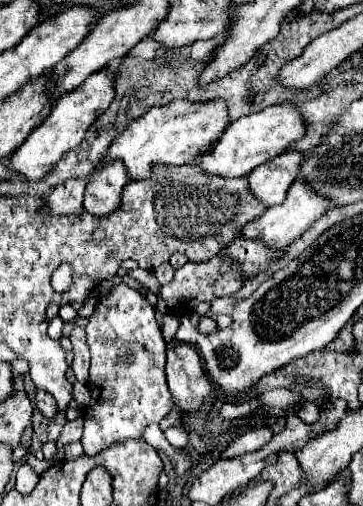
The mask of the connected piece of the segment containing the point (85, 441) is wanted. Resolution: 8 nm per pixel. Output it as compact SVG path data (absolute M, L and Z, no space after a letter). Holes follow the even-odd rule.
M126 284L114 286L104 306L102 296L86 326L90 346L90 406L84 410L82 446L86 456L94 456L114 442L140 438L144 428L160 422L174 406L166 384L166 342L154 316L154 308L134 288ZM102 354L112 360L102 360Z

